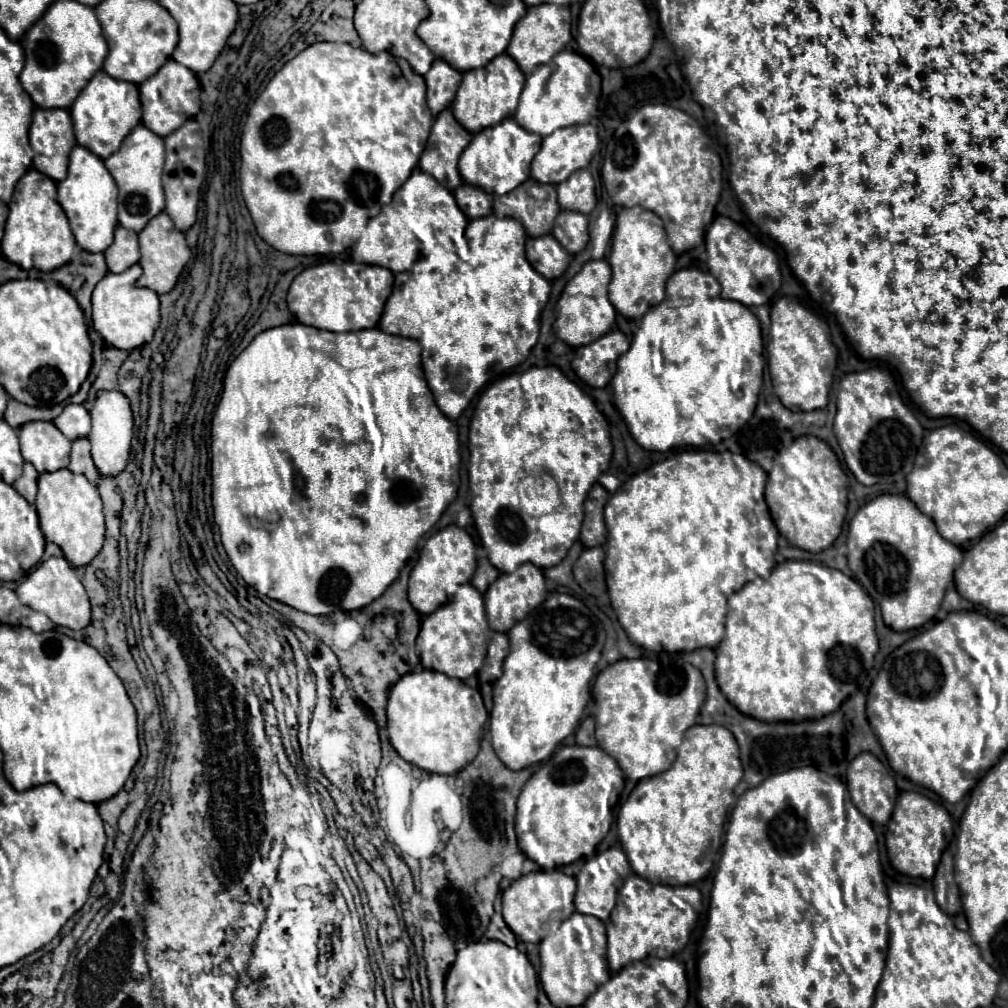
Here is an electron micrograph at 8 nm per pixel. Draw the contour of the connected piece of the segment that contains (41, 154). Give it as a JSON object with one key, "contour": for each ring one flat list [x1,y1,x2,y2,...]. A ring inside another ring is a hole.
{"contour":[[36,108,28,134,34,150,34,168,56,182,64,180,68,154,76,146,70,112]]}

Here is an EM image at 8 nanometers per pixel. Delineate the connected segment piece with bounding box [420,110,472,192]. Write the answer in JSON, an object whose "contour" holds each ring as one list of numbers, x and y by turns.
{"contour":[[442,110,442,114,438,114,434,120,426,150,420,158,420,168,446,186,446,190,456,190,462,184,458,158,470,140,472,134,456,122,452,112]]}

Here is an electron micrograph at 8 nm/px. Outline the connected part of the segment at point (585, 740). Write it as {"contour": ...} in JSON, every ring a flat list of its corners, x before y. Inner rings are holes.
{"contour":[[588,716,588,718,578,726,576,742,578,742,580,746,596,746,596,738,594,738,594,718,592,718,592,716]]}

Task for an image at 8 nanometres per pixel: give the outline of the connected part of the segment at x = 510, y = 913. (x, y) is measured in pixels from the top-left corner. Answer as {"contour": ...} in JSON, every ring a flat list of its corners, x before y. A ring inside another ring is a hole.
{"contour":[[558,869,552,872,530,872,520,880,514,880,502,894,502,914,510,930,522,942,540,942,546,934,558,930,558,926,574,914,574,890,576,882]]}

